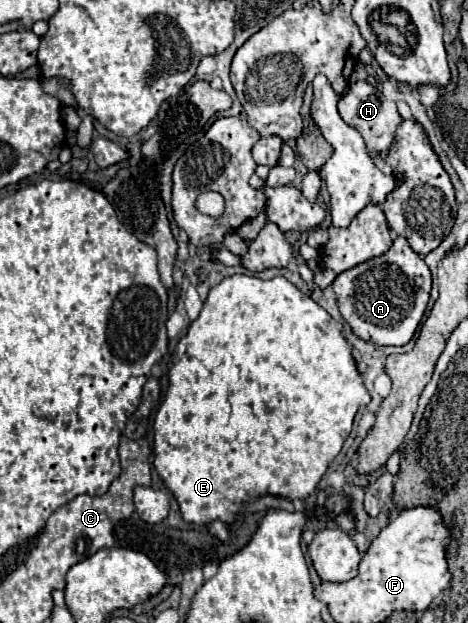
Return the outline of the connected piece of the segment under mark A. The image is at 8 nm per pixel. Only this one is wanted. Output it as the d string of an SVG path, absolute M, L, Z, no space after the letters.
M396 237L390 251L386 251L384 255L374 257L366 263L360 263L358 267L352 267L350 271L344 271L332 283L332 289L340 305L340 313L344 321L352 327L352 333L374 345L406 345L412 339L428 307L430 287L432 287L432 277L430 277L428 265L418 253L410 249L404 237Z

